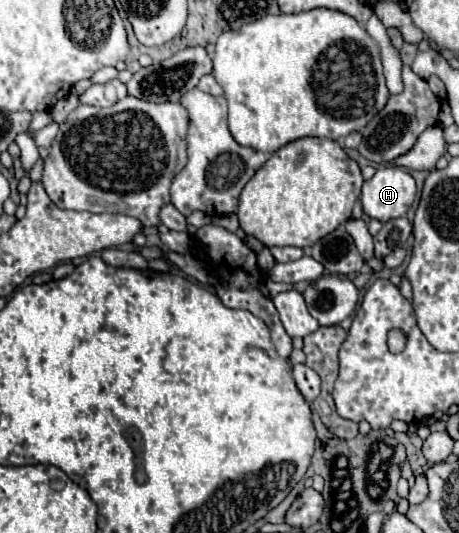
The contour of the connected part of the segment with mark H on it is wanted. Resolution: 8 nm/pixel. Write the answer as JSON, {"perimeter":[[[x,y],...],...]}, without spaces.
{"perimeter":[[[382,166],[362,186],[362,206],[370,218],[388,222],[408,212],[416,198],[414,178],[396,166]]]}

